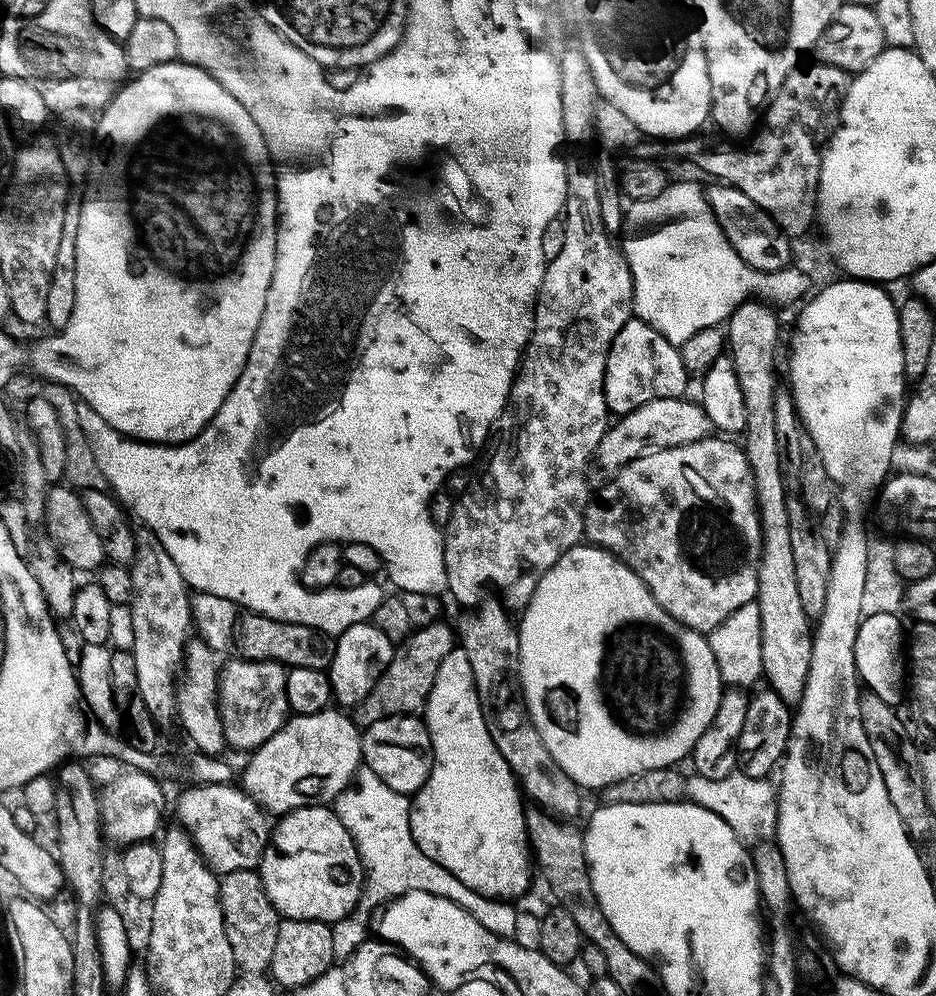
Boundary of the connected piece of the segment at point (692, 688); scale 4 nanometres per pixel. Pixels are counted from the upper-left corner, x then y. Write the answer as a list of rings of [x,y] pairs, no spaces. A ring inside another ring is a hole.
[[[599,546],[571,548],[544,576],[536,582],[536,589],[530,598],[528,607],[523,609],[521,620],[518,620],[520,635],[520,675],[519,686],[522,697],[527,705],[527,713],[531,716],[534,726],[541,735],[542,742],[554,761],[566,772],[570,779],[581,789],[595,788],[601,790],[610,783],[628,778],[646,770],[671,768],[679,765],[679,760],[687,761],[692,754],[693,746],[702,738],[706,726],[714,718],[718,710],[720,696],[726,690],[726,684],[721,680],[718,662],[714,652],[708,645],[708,637],[703,632],[696,632],[682,622],[678,622],[650,594],[650,590],[629,570],[621,560],[617,560],[611,552],[605,552]]]

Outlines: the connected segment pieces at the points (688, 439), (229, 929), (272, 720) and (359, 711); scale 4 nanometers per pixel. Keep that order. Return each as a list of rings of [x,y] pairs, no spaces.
[[[658,398],[654,402],[646,402],[646,406],[638,406],[638,410],[619,417],[606,430],[596,451],[595,463],[600,463],[609,474],[615,474],[631,460],[636,460],[647,452],[660,452],[663,448],[677,448],[705,439],[713,431],[712,422],[703,404],[695,399],[688,399]]]
[[[238,869],[219,877],[220,904],[226,938],[233,948],[237,969],[244,974],[264,974],[274,952],[274,938],[282,919],[270,902],[256,870]]]
[[[229,659],[220,673],[220,716],[224,722],[224,742],[229,749],[241,748],[244,754],[261,748],[284,723],[290,719],[287,702],[287,676],[289,669],[276,660]]]
[[[441,621],[417,627],[405,640],[399,641],[390,666],[386,666],[374,690],[370,690],[370,694],[366,694],[366,698],[355,709],[357,725],[367,726],[382,718],[423,713],[430,698],[430,690],[434,690],[434,678],[438,678],[438,666],[442,666],[442,658],[446,658],[446,654],[450,654],[450,650],[457,644],[453,625]]]

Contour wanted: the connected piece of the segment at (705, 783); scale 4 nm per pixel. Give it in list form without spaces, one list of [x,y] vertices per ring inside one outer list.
[[[739,770],[726,778],[702,778],[692,774],[687,777],[686,796],[691,803],[718,814],[736,836],[748,842],[764,842],[776,835],[778,788],[770,781],[768,778],[750,778]]]

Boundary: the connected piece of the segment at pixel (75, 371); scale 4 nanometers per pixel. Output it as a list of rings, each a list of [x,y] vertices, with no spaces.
[[[173,62],[164,65],[154,66],[152,69],[133,75],[122,87],[120,87],[111,102],[99,113],[95,121],[94,135],[100,143],[100,161],[96,164],[96,177],[92,180],[92,189],[88,192],[88,197],[83,197],[81,206],[81,222],[78,225],[77,234],[77,265],[75,267],[75,303],[73,317],[70,318],[69,325],[58,334],[49,334],[40,339],[32,348],[30,354],[30,366],[40,376],[56,384],[65,384],[68,388],[73,388],[80,395],[79,399],[88,404],[96,413],[102,417],[114,430],[118,430],[123,436],[133,440],[147,442],[149,444],[166,444],[175,446],[186,444],[193,440],[200,432],[203,432],[208,423],[218,414],[222,402],[230,394],[230,390],[238,382],[242,370],[248,361],[248,355],[252,349],[254,334],[258,330],[258,322],[262,322],[262,314],[266,310],[266,294],[270,290],[270,282],[274,278],[274,266],[276,265],[276,226],[278,223],[278,209],[276,206],[276,169],[272,163],[272,158],[268,154],[268,147],[262,138],[262,130],[258,130],[258,122],[246,114],[242,102],[230,94],[216,79],[206,70],[195,68],[193,64],[183,62]]]

